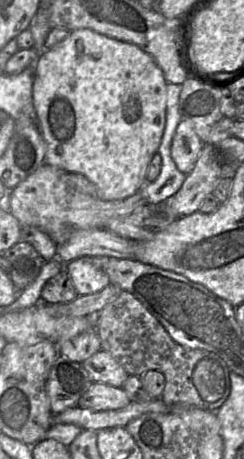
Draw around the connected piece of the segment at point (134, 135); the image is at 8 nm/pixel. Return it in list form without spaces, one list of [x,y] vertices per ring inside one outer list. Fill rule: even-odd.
[[[88,28],[70,34],[40,55],[33,85],[37,124],[46,143],[45,163],[79,173],[92,181],[99,199],[122,200],[146,183],[149,164],[157,153],[166,123],[167,82],[155,60],[139,46]]]

